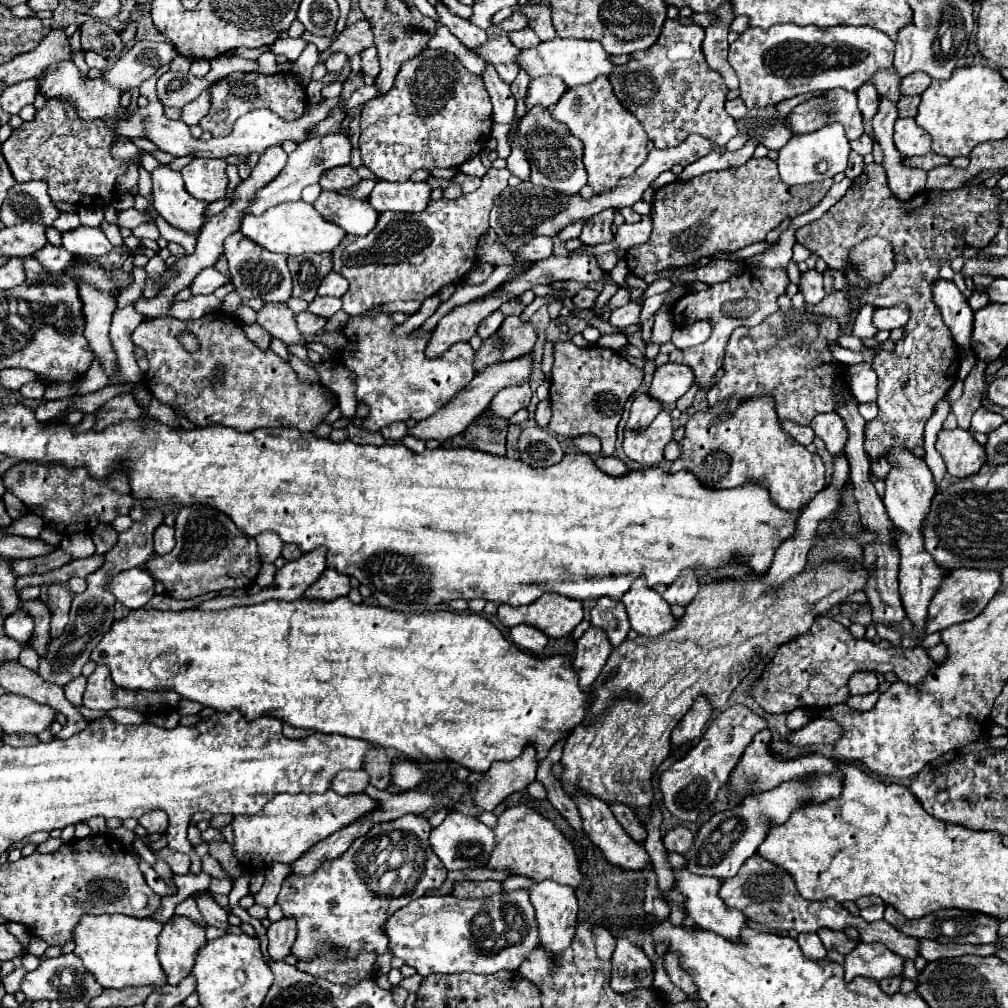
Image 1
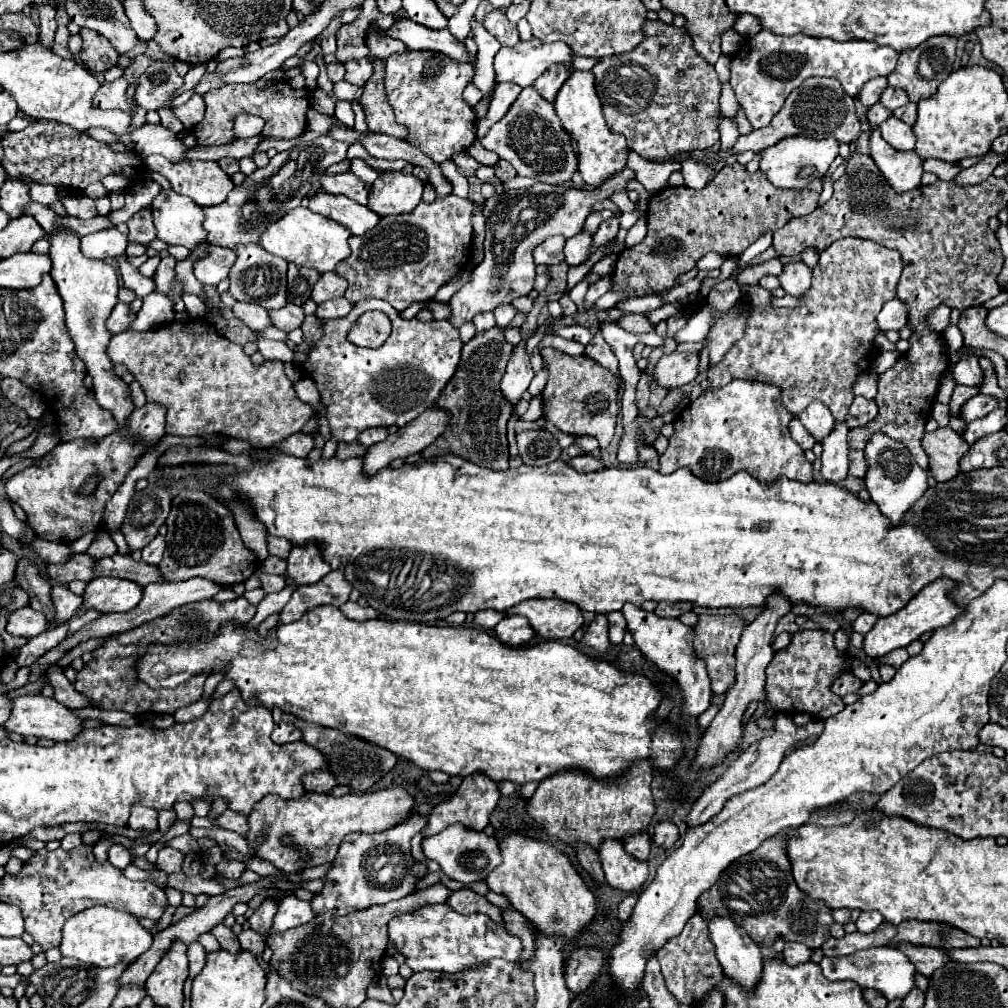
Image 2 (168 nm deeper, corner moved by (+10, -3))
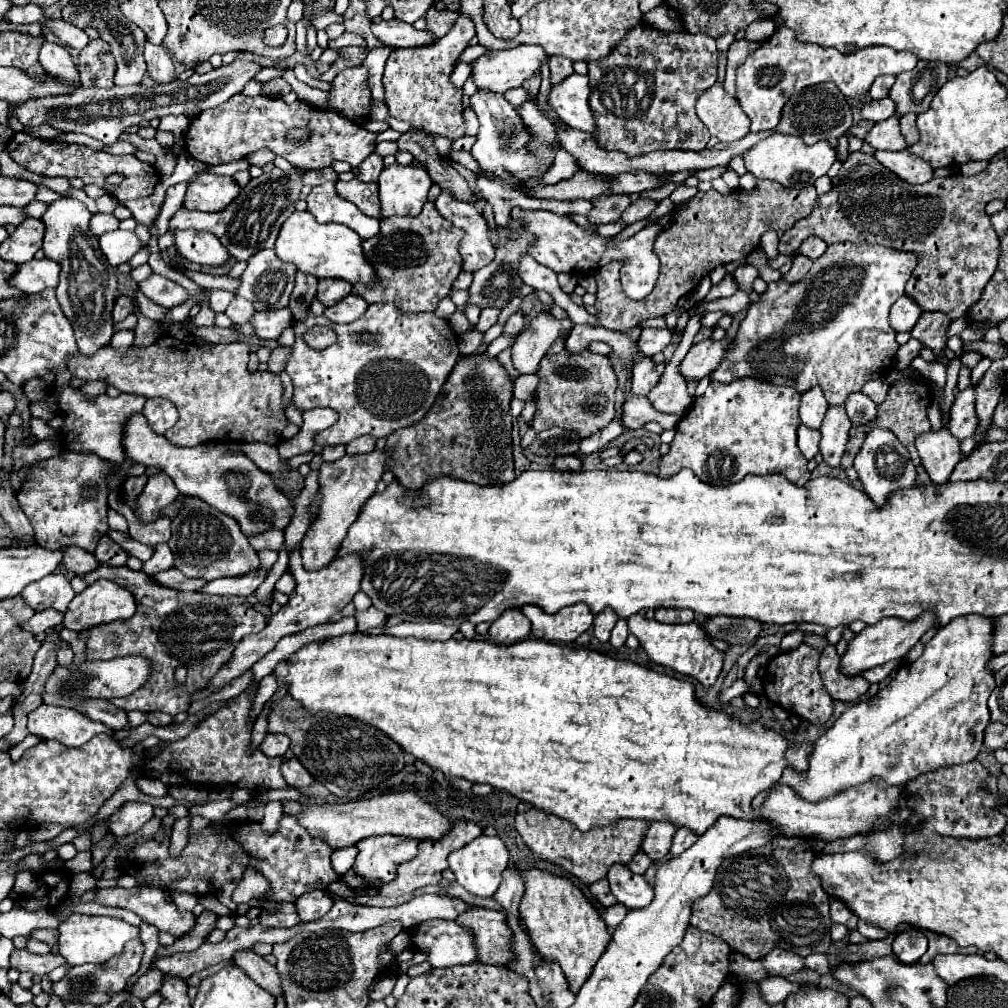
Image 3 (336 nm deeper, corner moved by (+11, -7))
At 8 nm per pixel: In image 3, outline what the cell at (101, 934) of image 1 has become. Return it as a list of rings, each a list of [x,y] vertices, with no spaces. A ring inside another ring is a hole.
[[[72,913],[58,925],[58,953],[70,963],[70,965],[82,965],[82,963],[104,963],[110,957],[118,955],[124,945],[140,935],[138,927],[116,919],[116,917],[102,917],[102,915],[78,915]]]

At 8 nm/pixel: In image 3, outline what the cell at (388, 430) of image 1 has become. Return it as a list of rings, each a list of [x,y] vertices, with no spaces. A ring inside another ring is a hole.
[[[368,435],[366,437],[358,437],[350,445],[346,445],[346,453],[350,453],[350,455],[370,453],[370,451],[374,451],[374,445],[376,445],[374,437],[368,437]]]

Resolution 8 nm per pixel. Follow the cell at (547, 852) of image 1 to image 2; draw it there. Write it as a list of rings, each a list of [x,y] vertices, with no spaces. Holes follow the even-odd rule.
[[[509,831],[499,839],[503,863],[487,875],[487,885],[495,893],[509,897],[511,905],[521,911],[547,935],[563,935],[573,939],[595,915],[595,897],[569,863],[567,855],[541,839],[527,837],[519,831]]]

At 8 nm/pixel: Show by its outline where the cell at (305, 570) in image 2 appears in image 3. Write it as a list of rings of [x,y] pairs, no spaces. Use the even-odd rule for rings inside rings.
[[[372,451],[366,455],[344,455],[338,461],[322,463],[318,473],[318,485],[322,495],[318,505],[318,515],[314,517],[310,529],[302,539],[302,561],[306,571],[322,569],[336,557],[348,527],[356,521],[364,503],[372,497],[378,481],[382,479],[382,473],[386,469],[384,467],[386,459],[388,455],[384,451]]]

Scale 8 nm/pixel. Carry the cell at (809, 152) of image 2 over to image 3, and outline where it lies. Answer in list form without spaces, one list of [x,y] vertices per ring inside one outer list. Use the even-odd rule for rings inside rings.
[[[772,133],[770,137],[762,139],[762,143],[756,143],[746,155],[742,155],[746,169],[756,177],[756,179],[772,179],[778,181],[784,187],[810,187],[814,181],[822,175],[828,173],[832,163],[836,161],[834,149],[828,145],[828,141],[818,141],[814,145],[806,145],[800,137],[794,135],[782,135],[782,133]]]

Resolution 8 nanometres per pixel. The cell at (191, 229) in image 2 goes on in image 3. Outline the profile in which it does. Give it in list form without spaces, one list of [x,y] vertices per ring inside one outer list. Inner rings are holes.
[[[194,229],[174,231],[176,233],[176,247],[182,257],[198,265],[222,265],[230,259],[230,253],[220,243],[220,239],[212,233],[198,233]]]

